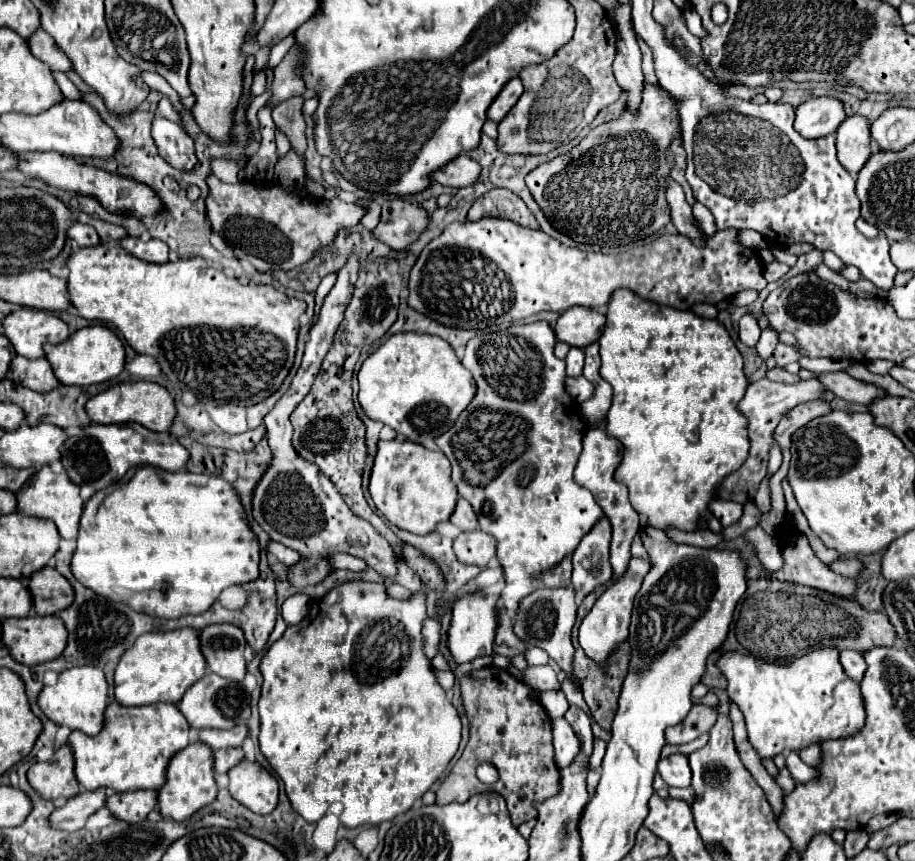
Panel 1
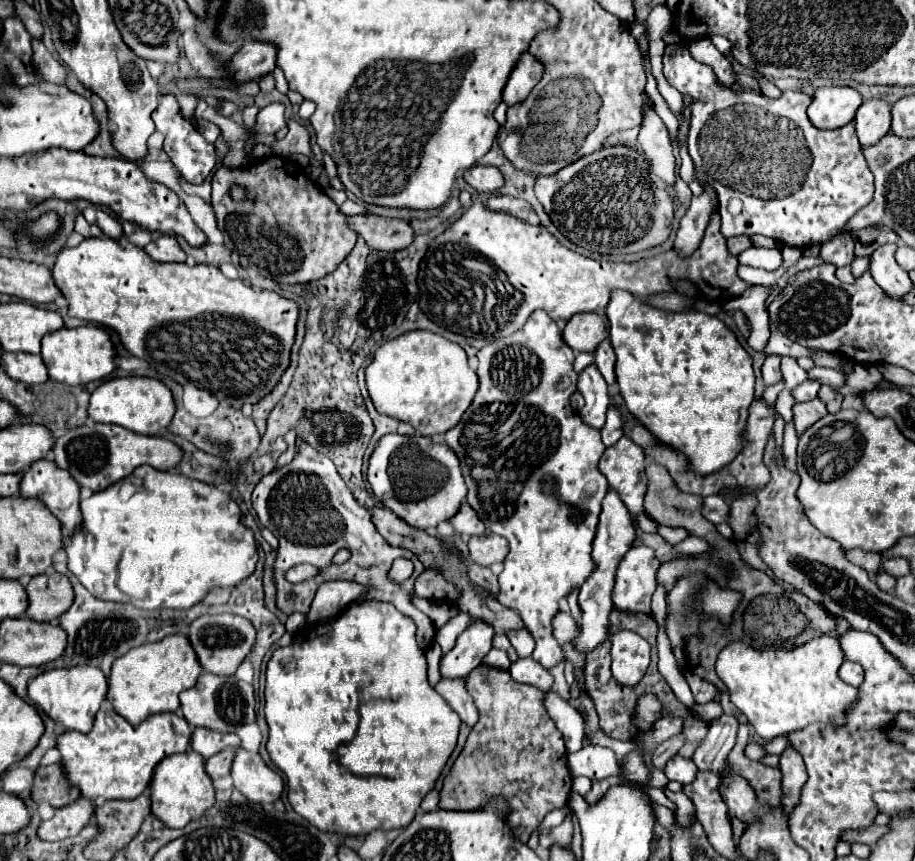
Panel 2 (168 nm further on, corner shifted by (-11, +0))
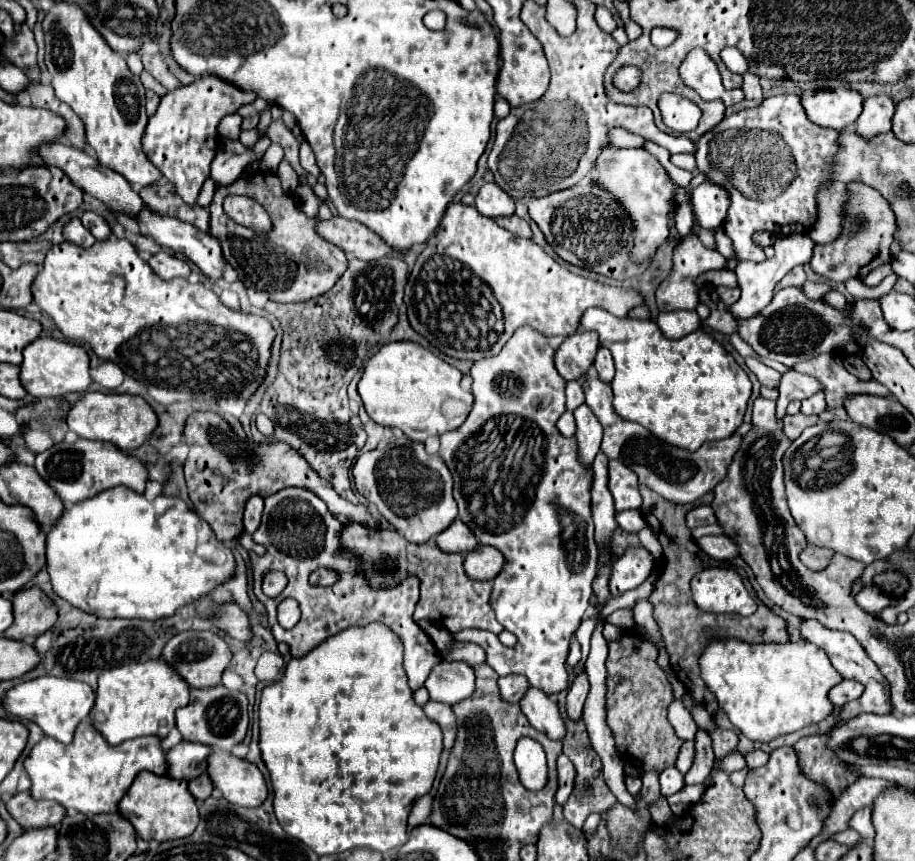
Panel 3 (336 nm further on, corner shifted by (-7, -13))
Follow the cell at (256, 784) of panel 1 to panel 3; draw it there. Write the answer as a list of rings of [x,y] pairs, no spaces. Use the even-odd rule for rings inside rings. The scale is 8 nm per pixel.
[[[213,749],[207,773],[213,779],[213,785],[233,805],[259,807],[267,799],[267,785],[257,765],[239,759],[229,751]]]

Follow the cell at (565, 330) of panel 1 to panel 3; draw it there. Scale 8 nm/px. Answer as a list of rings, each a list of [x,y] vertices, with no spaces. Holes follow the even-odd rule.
[[[577,331],[569,335],[555,351],[555,367],[565,381],[577,379],[593,365],[597,349],[599,349],[597,331]]]

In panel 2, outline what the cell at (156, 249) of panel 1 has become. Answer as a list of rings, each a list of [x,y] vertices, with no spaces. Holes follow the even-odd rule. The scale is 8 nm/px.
[[[161,236],[155,242],[149,242],[145,246],[145,252],[155,262],[185,262],[187,254],[181,250],[179,242],[173,236]]]

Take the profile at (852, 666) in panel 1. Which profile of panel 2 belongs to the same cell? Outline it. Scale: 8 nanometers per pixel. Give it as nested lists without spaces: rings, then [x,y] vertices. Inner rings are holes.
[[[845,660],[845,662],[843,662],[843,666],[839,668],[839,678],[841,678],[843,682],[847,682],[847,684],[855,686],[855,688],[857,688],[857,686],[861,686],[863,676],[865,676],[863,668],[861,668],[859,664],[855,664],[855,662]]]

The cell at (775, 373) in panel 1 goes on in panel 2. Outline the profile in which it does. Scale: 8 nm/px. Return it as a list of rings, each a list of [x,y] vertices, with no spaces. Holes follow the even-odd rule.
[[[805,380],[801,386],[797,386],[797,388],[795,388],[793,396],[795,396],[795,400],[797,400],[797,402],[813,400],[813,398],[817,396],[819,388],[821,388],[821,384],[819,384],[819,382],[815,382],[815,380]]]

